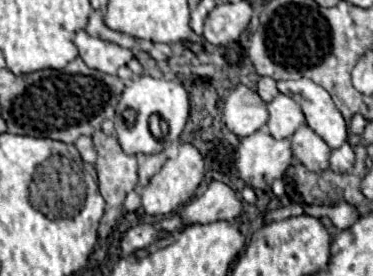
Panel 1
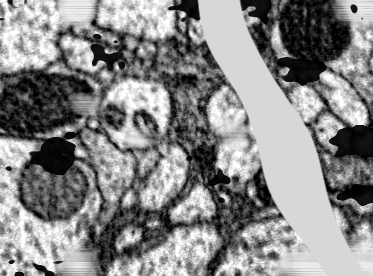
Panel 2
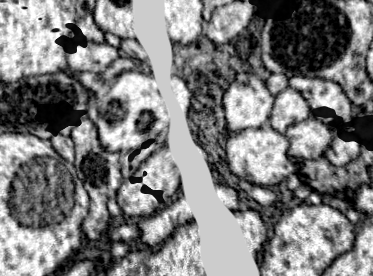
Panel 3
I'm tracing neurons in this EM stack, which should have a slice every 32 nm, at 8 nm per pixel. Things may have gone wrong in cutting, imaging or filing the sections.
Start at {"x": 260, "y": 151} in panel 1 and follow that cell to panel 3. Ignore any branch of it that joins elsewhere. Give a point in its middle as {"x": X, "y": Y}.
{"x": 259, "y": 156}

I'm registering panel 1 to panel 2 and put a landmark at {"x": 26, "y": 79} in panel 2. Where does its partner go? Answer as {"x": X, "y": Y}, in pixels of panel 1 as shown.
{"x": 45, "y": 77}

